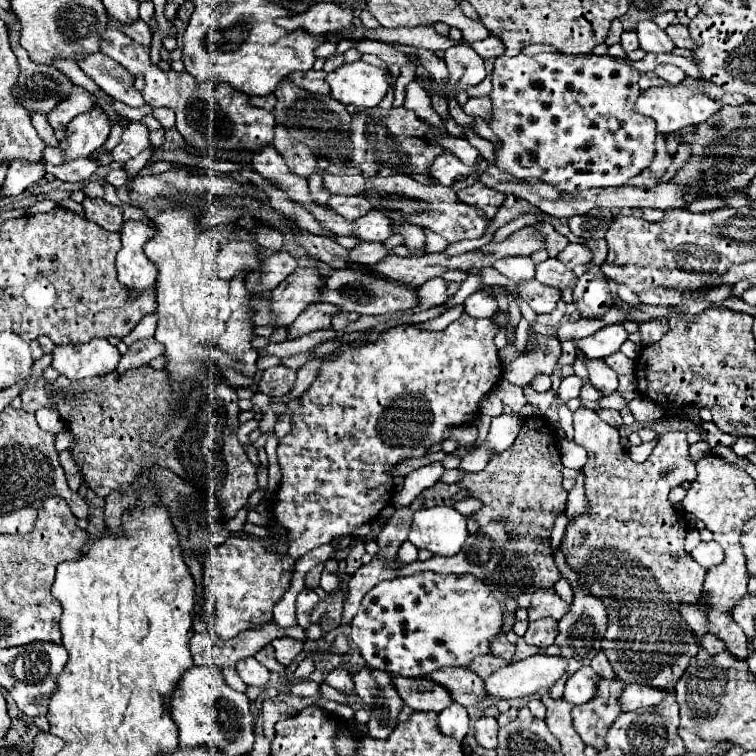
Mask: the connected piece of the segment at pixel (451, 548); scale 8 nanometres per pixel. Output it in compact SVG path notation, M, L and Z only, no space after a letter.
M434 506L414 514L408 540L416 548L426 548L432 554L454 556L468 536L466 516L452 506Z

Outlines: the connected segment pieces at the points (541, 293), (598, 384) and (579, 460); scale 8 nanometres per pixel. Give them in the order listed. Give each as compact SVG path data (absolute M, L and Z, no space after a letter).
M524 280L516 284L516 294L520 300L524 300L534 312L544 314L552 312L556 302L560 300L560 290L540 284L538 280Z
M576 350L576 356L584 360L590 384L594 388L598 388L604 394L612 394L618 388L618 376L616 372L612 372L612 368L608 368L608 364L604 364L604 360L588 360L588 356L584 356L584 352L580 350Z
M562 440L560 442L560 456L562 456L562 464L566 468L572 468L572 470L582 470L584 464L586 464L586 450L582 446L578 446L576 442L568 442L568 440Z

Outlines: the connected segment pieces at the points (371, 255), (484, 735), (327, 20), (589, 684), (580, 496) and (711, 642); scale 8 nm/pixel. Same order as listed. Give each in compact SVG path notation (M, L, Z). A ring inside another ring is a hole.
M380 242L380 244L360 244L354 250L350 250L348 254L348 262L352 264L366 264L366 266L374 266L378 260L382 260L384 256L390 256L392 252Z
M478 718L474 724L474 738L482 748L496 748L498 720L496 718Z
M320 2L310 6L310 10L302 12L300 16L292 18L278 18L276 24L280 24L286 30L304 28L310 34L338 34L344 28L354 26L354 12L350 8L342 8L334 2Z
M582 666L578 672L574 672L564 686L564 700L570 704L584 704L596 694L598 674L590 666Z
M582 472L576 478L576 486L574 490L568 492L568 506L566 506L566 518L568 522L576 520L576 516L582 516L588 508L588 498L584 496L584 476Z
M708 632L708 634L702 638L700 646L706 648L708 654L712 654L712 656L716 656L718 652L724 650L724 642L722 642L722 640L716 640L716 636L712 636L712 632Z

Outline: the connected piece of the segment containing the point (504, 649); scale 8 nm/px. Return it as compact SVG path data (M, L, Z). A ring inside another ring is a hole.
M498 636L498 638L492 642L492 654L500 656L500 658L504 658L504 660L508 660L508 662L512 662L512 658L514 658L514 644L510 644L510 642L506 640L506 636Z

